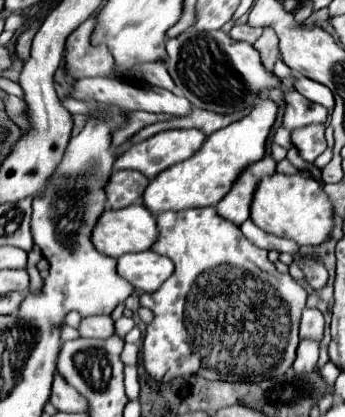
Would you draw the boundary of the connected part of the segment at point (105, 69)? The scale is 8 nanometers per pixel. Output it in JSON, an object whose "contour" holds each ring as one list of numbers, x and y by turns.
{"contour":[[91,16,87,22,83,22,66,41,65,68,75,80,87,78,87,76,107,78,113,72,113,60,111,60,111,54,107,52,107,48,91,46,91,42,89,42,93,24,95,24,95,16]]}

